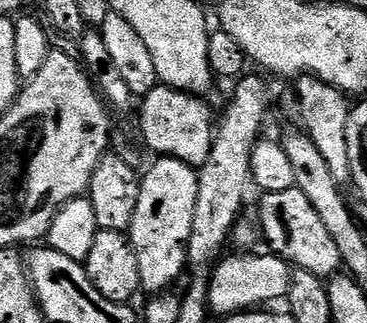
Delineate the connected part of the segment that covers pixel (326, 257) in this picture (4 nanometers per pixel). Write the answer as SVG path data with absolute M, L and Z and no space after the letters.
M290 188L274 194L262 193L260 197L261 207L257 210L256 221L264 241L265 238L269 241L268 249L272 253L285 259L290 267L306 270L326 280L334 277L342 269L335 240L331 240L326 226L315 213L315 208L311 208L311 200L307 200L303 192Z

